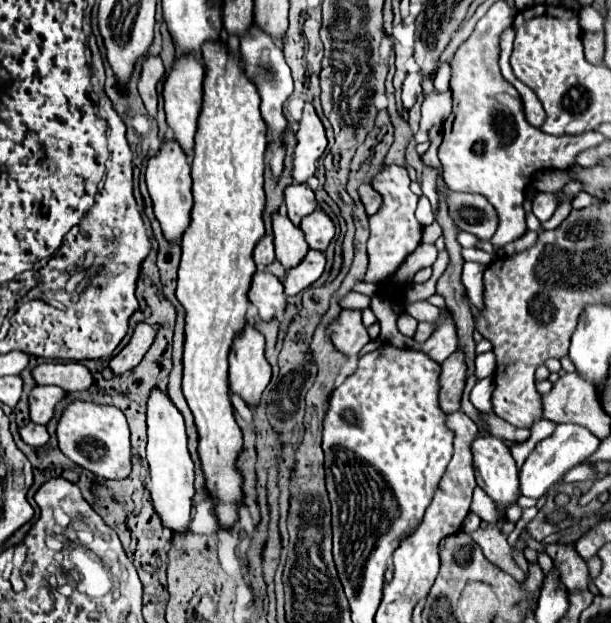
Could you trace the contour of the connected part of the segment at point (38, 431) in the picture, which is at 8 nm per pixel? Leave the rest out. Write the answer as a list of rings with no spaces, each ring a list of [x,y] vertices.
[[[29,422],[25,428],[21,428],[19,434],[21,434],[21,438],[23,438],[25,444],[35,446],[35,448],[37,446],[45,446],[47,440],[49,440],[47,428],[45,426],[39,426],[39,424],[33,424],[33,422]]]

